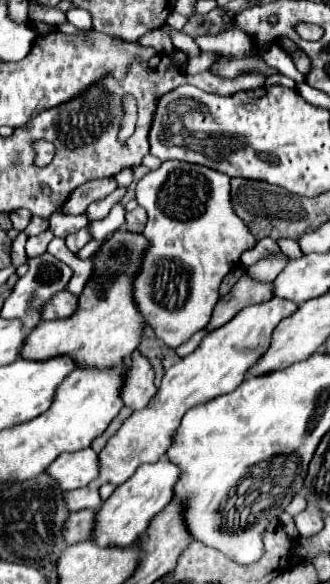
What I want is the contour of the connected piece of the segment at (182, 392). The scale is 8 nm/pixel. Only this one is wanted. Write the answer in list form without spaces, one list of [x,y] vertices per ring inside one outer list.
[[[275,297],[261,305],[245,307],[229,323],[211,331],[209,337],[205,337],[205,341],[201,341],[201,345],[191,355],[183,357],[165,373],[161,387],[151,403],[141,411],[133,411],[123,421],[119,431],[107,441],[107,445],[99,453],[99,477],[87,487],[65,491],[67,509],[71,513],[81,509],[97,509],[101,505],[101,485],[110,483],[119,486],[135,473],[139,465],[159,461],[159,457],[163,457],[167,447],[171,445],[171,437],[183,415],[191,407],[203,405],[223,393],[231,393],[245,379],[245,371],[267,351],[271,331],[277,327],[277,323],[283,317],[291,315],[295,309],[297,305],[293,301]]]

